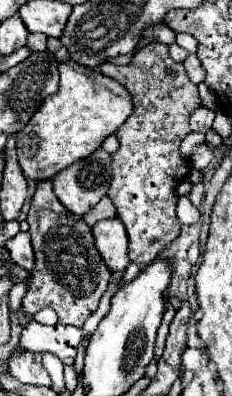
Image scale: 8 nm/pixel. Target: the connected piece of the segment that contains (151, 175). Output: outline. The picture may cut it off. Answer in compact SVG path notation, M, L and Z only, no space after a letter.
M150 43L136 51L132 63L126 67L102 63L100 71L124 85L134 103L134 113L114 133L120 147L112 155L114 177L108 197L116 207L116 217L126 225L130 237L130 261L150 265L150 261L154 261L180 233L180 221L176 217L176 187L192 171L192 161L180 155L180 143L190 133L190 113L200 105L198 87L188 79L184 65L174 61L168 47L162 43Z

